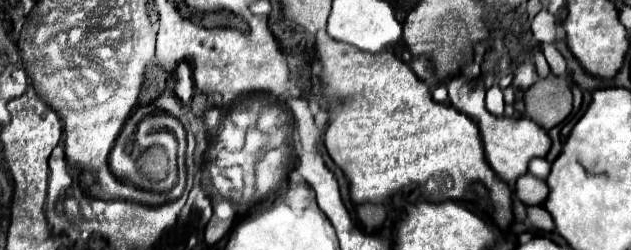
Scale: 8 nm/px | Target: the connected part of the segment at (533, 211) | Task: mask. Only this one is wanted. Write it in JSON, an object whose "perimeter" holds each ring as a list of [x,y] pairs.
{"perimeter":[[[525,205],[527,209],[527,221],[531,221],[531,227],[539,229],[539,231],[553,231],[553,219],[551,215],[545,211],[545,207],[541,205]]]}

